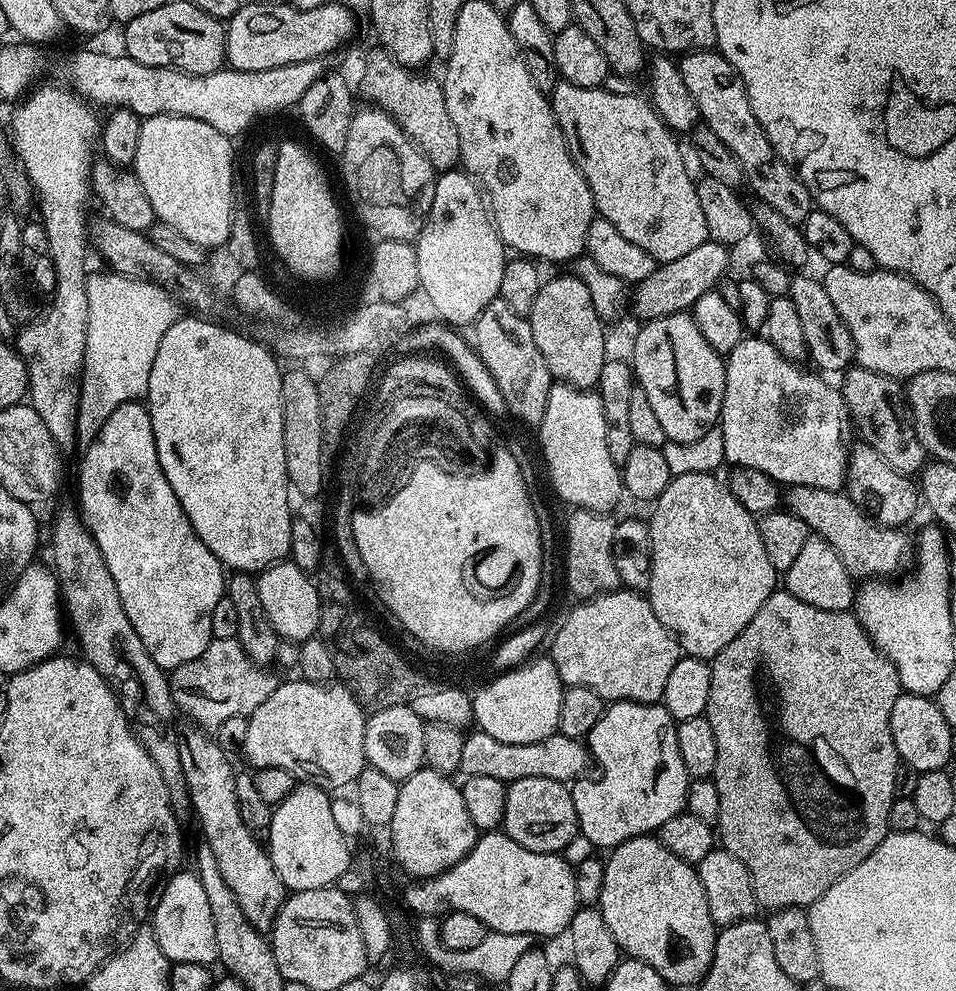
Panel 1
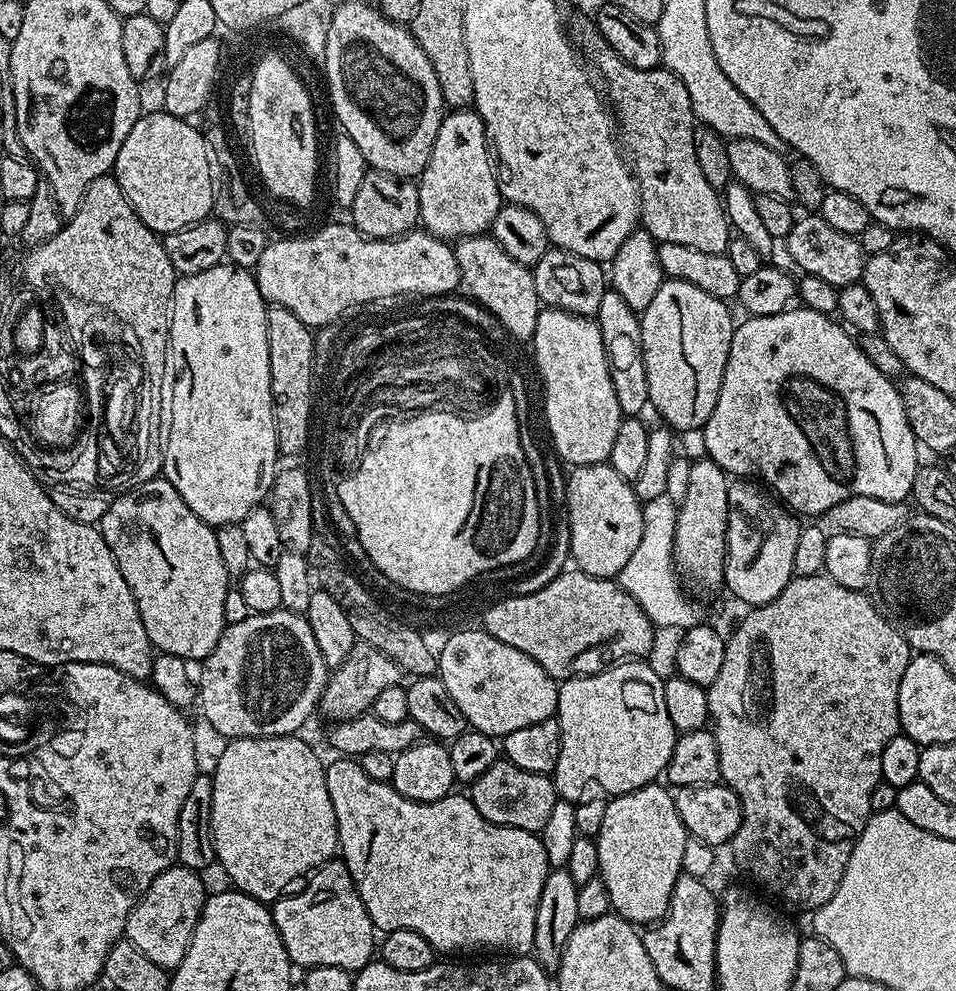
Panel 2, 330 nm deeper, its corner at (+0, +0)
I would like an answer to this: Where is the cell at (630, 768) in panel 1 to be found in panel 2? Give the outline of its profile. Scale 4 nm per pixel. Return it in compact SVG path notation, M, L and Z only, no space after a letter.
M643 659L617 662L593 676L576 676L559 685L558 706L554 719L562 730L562 750L558 766L550 773L559 799L579 802L585 799L584 787L597 784L609 797L621 796L647 784L657 783L665 775L678 735L670 713L666 711L664 680Z

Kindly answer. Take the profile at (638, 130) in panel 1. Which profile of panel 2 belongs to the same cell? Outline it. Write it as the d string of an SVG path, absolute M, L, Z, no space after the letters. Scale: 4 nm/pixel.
M576 12L572 17L567 17L566 31L573 48L577 53L587 57L590 64L592 59L591 67L593 69L596 67L600 71L601 78L604 79L606 100L618 125L618 140L623 151L630 157L632 175L635 176L638 186L639 223L661 244L679 242L682 246L694 246L694 250L706 250L706 254L727 253L730 225L728 217L724 215L717 188L710 186L710 182L706 182L706 177L698 167L698 154L694 154L694 130L698 121L690 106L690 94L686 94L686 86L682 86L679 78L663 66L650 70L638 70L622 62L622 58L618 58L618 54L610 50L610 42L602 38L596 21L591 15L583 16L582 13Z

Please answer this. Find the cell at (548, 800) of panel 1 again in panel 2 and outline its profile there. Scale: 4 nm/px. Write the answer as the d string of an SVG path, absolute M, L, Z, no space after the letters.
M499 759L470 786L472 804L490 822L498 826L510 826L518 830L539 834L550 819L550 813L557 802L556 787L551 775L534 774L530 770L522 770L522 766L514 766L509 760Z

